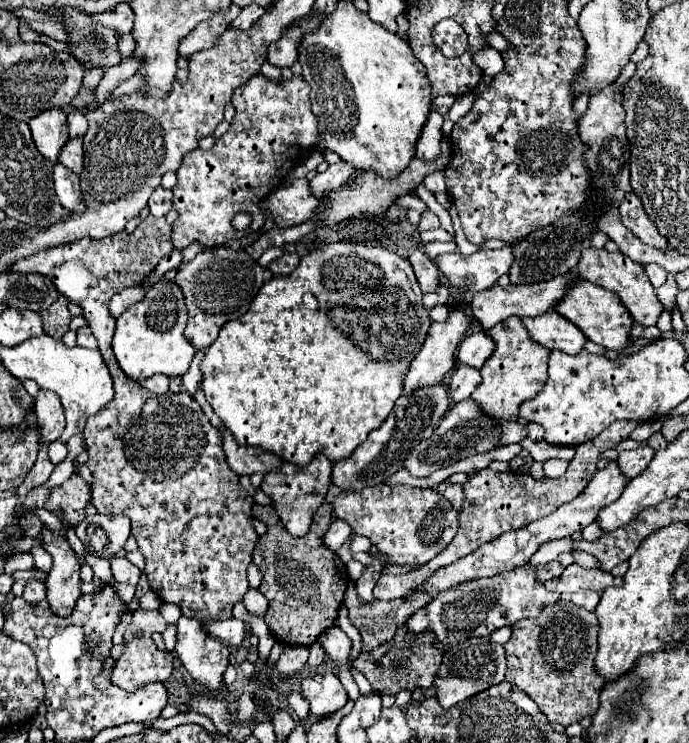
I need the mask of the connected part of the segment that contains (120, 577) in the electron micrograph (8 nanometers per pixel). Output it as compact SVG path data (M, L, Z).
M115 557L111 561L111 571L115 581L119 583L127 583L127 585L137 585L141 579L141 569L137 569L127 557Z

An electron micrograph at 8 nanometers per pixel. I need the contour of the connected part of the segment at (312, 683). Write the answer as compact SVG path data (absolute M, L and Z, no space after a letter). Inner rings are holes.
M317 673L303 679L301 693L309 701L311 713L317 717L327 717L347 703L347 691L335 673Z

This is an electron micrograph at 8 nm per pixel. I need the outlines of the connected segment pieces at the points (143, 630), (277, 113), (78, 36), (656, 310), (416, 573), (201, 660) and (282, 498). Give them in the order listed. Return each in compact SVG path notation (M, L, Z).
M137 609L133 613L133 621L127 626L124 634L124 641L127 641L127 651L117 659L115 669L113 669L113 683L119 685L125 691L137 691L149 683L165 683L169 675L173 673L173 655L171 653L159 653L157 647L153 645L151 633L155 631L165 631L167 623L159 611L145 611Z
M255 73L245 85L233 91L231 103L237 113L229 131L209 151L189 151L177 169L179 183L173 187L173 207L179 211L173 223L175 249L187 247L191 241L211 247L239 239L241 231L231 227L231 219L239 211L253 215L251 231L263 227L263 197L279 187L289 171L297 167L297 155L307 157L323 141L309 93L311 87L301 75L271 81L261 73Z
M77 9L65 11L61 13L65 15L69 21L65 27L69 27L69 43L73 45L73 55L87 63L99 63L103 67L113 67L121 61L119 49L117 49L117 33L113 33L111 29L103 29L103 27L95 27L89 21L87 13L81 13Z
M585 249L581 251L579 263L577 263L577 271L581 277L595 281L597 285L611 289L619 295L619 299L623 301L623 305L627 307L627 311L631 313L631 317L639 323L639 325L655 325L659 315L661 315L661 303L655 295L655 289L645 273L645 267L641 263L631 261L629 257L625 257L623 253L609 253L605 249Z
M635 421L611 423L593 441L587 441L585 445L577 447L577 453L575 453L573 461L569 463L569 469L565 471L565 475L561 475L557 479L549 479L549 477L535 479L529 473L515 473L515 471L505 471L505 473L497 473L491 469L477 471L463 485L465 501L463 501L463 509L459 513L461 515L459 517L459 531L457 531L457 537L449 543L449 547L445 551L441 551L433 561L429 561L429 563L425 563L425 565L421 565L421 567L417 567L405 575L381 575L377 585L375 585L373 597L375 599L387 599L387 601L397 599L397 597L407 597L427 577L431 577L439 567L447 567L449 563L455 563L461 557L473 553L473 549L479 549L483 543L493 541L511 529L519 529L519 527L527 525L529 521L541 519L541 517L553 513L559 505L575 499L585 489L585 485L593 479L593 475L597 471L597 463L601 459L601 453L613 449L615 445L619 445L619 441L627 439L629 433L637 425L639 423L635 423Z
M181 617L177 623L175 653L191 677L209 689L223 687L223 671L229 663L229 649L203 629L195 617Z
M321 453L305 467L295 463L283 463L281 467L269 471L263 477L261 489L271 497L271 503L279 513L281 523L293 537L305 537L305 533L309 533L317 507L321 507L321 503L325 501L329 489L329 477L331 477L331 461Z

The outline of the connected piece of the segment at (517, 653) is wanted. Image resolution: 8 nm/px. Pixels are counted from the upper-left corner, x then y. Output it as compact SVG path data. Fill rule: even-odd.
M567 599L547 605L537 617L521 619L505 643L507 675L505 681L525 691L551 723L569 727L581 717L593 715L599 707L599 693L605 677L595 669L599 621L595 611L587 611Z

